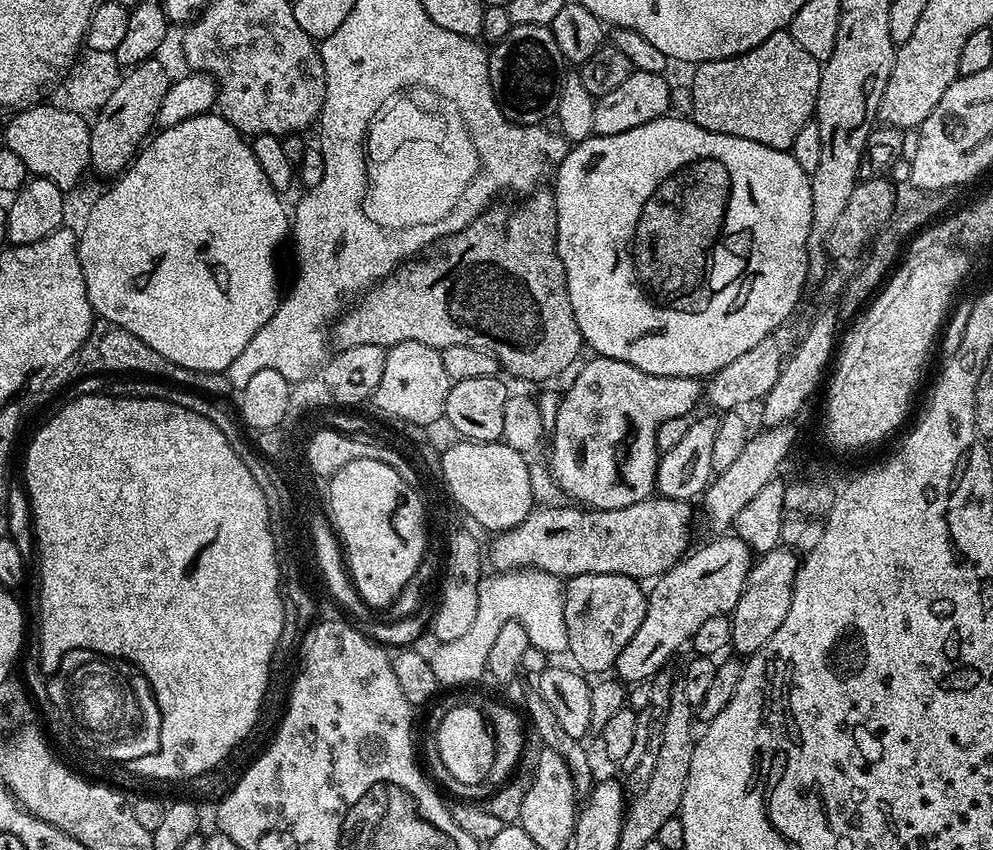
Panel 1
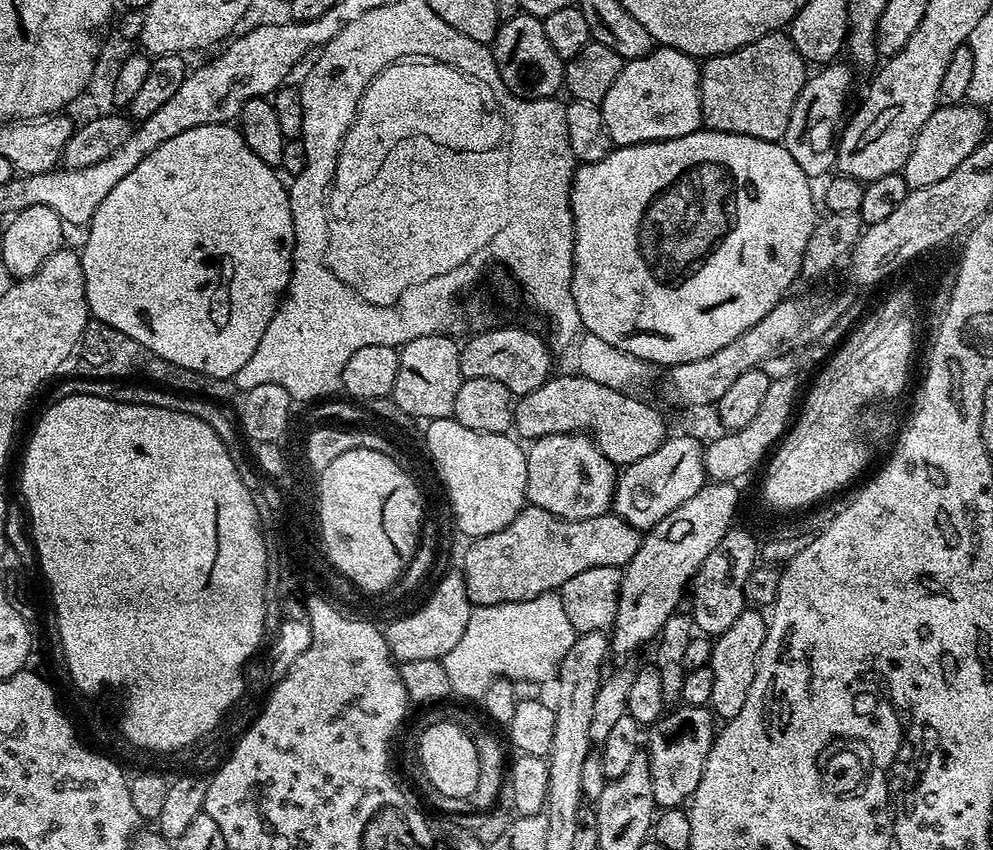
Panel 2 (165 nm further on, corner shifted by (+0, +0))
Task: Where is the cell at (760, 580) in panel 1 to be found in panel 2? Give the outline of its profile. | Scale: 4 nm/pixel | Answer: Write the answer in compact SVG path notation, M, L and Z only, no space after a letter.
M745 610L738 614L738 619L734 621L734 626L730 626L730 630L712 640L710 667L714 670L714 694L710 708L721 721L733 720L738 710L746 706L746 694L750 694L750 686L754 686L756 663L767 633L768 620L765 613L760 610Z

